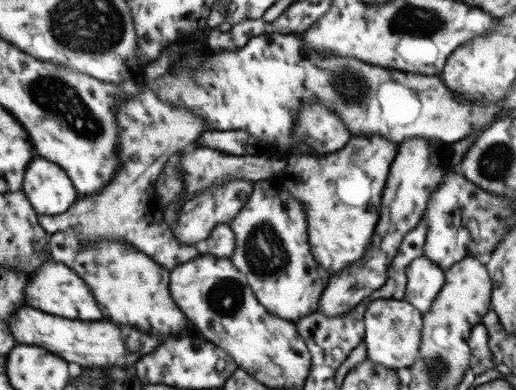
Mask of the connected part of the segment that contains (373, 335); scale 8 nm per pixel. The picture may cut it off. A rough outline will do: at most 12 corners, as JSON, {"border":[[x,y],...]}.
{"border":[[376,299],[364,312],[366,358],[408,368],[418,356],[421,313]]}

